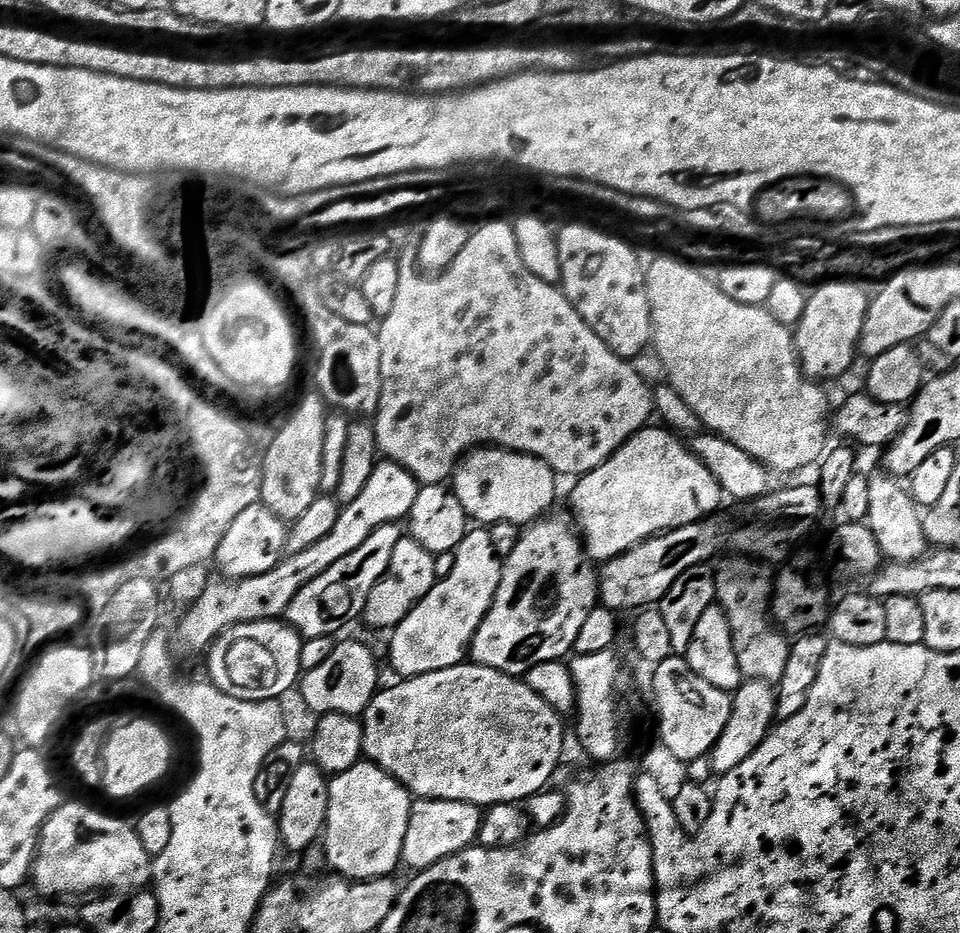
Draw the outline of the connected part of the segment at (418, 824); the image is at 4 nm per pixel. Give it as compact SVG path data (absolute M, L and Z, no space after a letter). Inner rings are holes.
M417 799L410 810L410 822L406 826L406 842L402 857L403 867L423 870L432 868L438 862L458 854L464 848L471 848L480 835L482 812L475 804L457 800Z

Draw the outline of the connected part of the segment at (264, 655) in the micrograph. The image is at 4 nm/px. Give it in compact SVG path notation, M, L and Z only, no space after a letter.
M283 619L255 620L249 624L236 624L218 636L206 653L208 659L207 679L218 690L230 694L230 698L242 698L250 702L280 700L288 691L297 687L302 676L302 646L304 640L291 624Z

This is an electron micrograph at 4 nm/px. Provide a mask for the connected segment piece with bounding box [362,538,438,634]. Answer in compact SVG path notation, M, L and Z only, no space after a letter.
M411 538L400 540L398 546L394 546L386 574L382 574L374 590L370 590L370 598L366 598L362 624L376 632L391 633L402 622L402 618L406 618L406 614L410 614L410 610L414 610L414 606L426 598L426 594L430 594L438 579L436 564L437 557L426 550L426 546L418 546L418 542Z

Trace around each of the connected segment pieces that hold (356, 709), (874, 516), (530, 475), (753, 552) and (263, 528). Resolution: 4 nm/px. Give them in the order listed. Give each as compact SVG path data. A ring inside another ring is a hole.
M356 640L337 643L336 648L322 662L322 666L314 666L314 670L304 672L298 684L298 693L304 699L304 704L310 711L316 712L317 717L330 713L363 717L366 706L377 694L381 687L380 668L376 665L376 656L364 644Z
M884 470L874 472L868 480L866 488L865 523L878 542L881 555L891 563L920 560L927 555L929 543L925 538L922 514L911 493L891 473Z
M491 446L473 448L456 465L456 470L450 477L450 487L455 492L458 502L462 502L462 510L466 510L469 521L480 526L535 524L555 502L556 483L557 474L553 468L546 466L546 462L530 454Z
M812 483L780 488L777 492L776 489L770 490L745 508L748 509L738 513L733 520L716 514L709 519L699 520L696 524L675 528L672 532L661 532L658 536L643 540L618 558L603 561L598 568L599 603L617 614L635 613L637 610L659 605L670 586L674 586L674 582L678 582L678 578L682 578L686 570L715 561L721 554L729 551L727 548L731 544L731 551L745 558L755 558L761 562L787 561L797 547L795 544L811 534L820 511L825 511L826 505L820 499L819 487Z
M262 502L249 504L226 530L214 557L214 564L220 567L219 575L233 582L251 576L261 576L274 570L285 559L290 528L278 519Z

